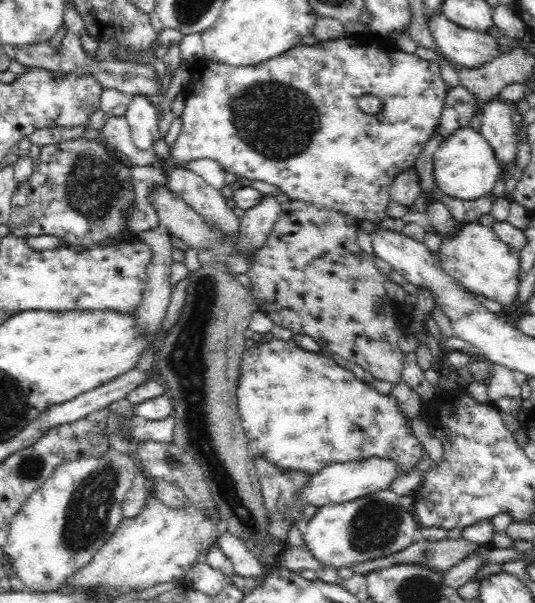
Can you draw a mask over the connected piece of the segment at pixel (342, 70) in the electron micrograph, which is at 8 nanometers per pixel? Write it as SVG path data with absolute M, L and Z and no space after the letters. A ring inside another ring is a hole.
M363 33L356 37L350 36L344 39L331 40L327 42L317 42L311 46L303 46L302 44L293 47L279 55L278 57L266 60L262 63L257 63L251 66L230 67L222 63L212 62L206 57L197 60L191 65L189 83L184 87L183 93L186 96L185 111L182 117L182 129L180 135L176 137L174 143L169 145L170 157L168 159L158 158L152 165L146 167L135 166L132 168L132 182L134 182L134 190L136 190L136 201L134 201L134 211L130 211L128 215L129 232L133 234L142 233L159 225L159 217L156 213L154 204L148 198L150 193L156 191L156 187L167 187L168 177L178 169L185 168L188 163L197 161L198 159L212 159L218 161L220 166L226 171L235 173L238 177L247 177L250 180L266 181L274 187L278 187L283 193L283 198L292 201L302 201L311 203L316 207L323 207L334 213L341 213L350 219L358 221L366 220L379 225L387 217L386 209L391 201L390 188L394 176L402 173L404 169L414 168L414 163L424 147L424 142L428 141L428 137L432 135L432 131L438 127L443 109L445 107L445 98L448 93L447 87L442 75L438 62L421 59L415 53L407 53L398 49L384 49L369 33ZM364 95L376 95L382 103L381 111L378 115L366 115L356 108L356 101Z

